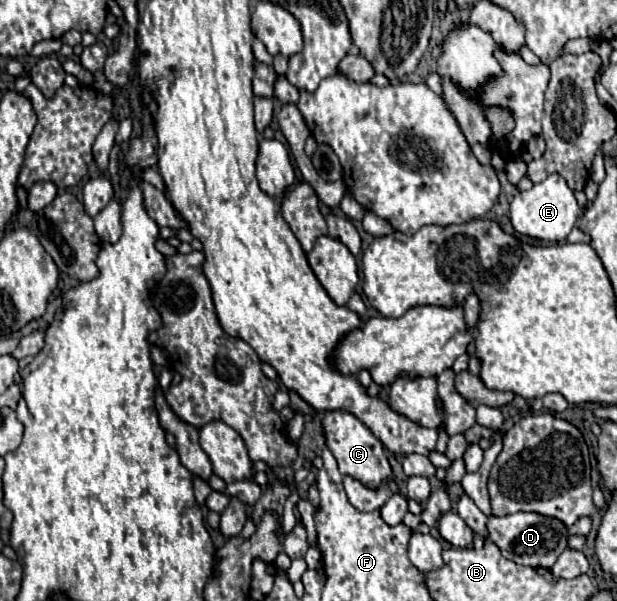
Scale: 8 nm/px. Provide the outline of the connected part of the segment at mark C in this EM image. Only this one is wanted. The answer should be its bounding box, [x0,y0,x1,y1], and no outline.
[322,409,392,487]

